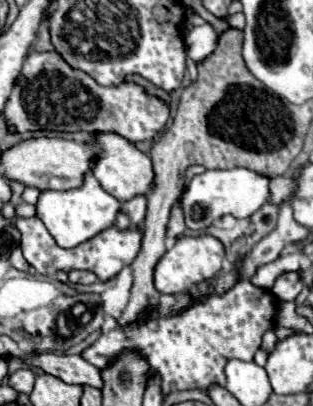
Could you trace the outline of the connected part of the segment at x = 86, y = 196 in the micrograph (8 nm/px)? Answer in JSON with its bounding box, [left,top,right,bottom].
[35,172,121,248]

